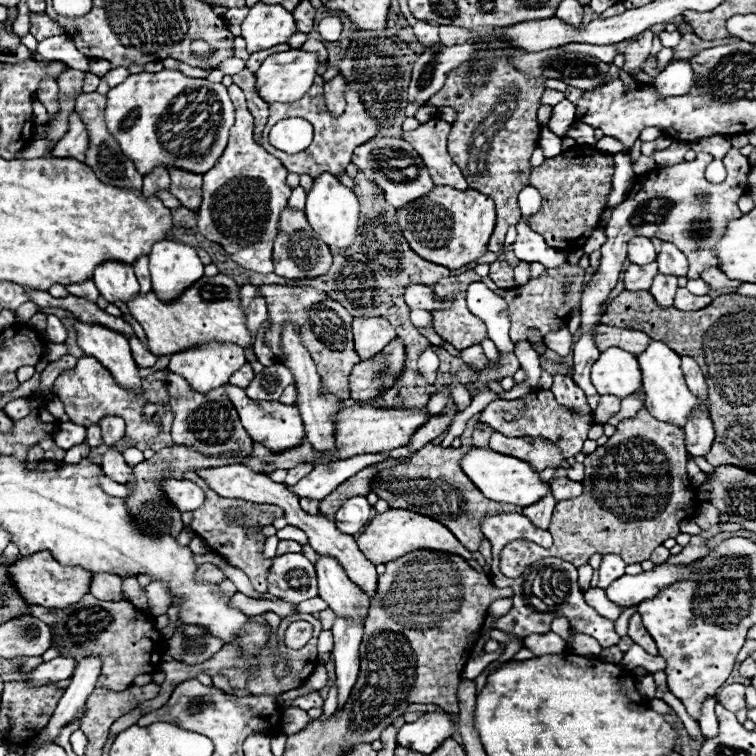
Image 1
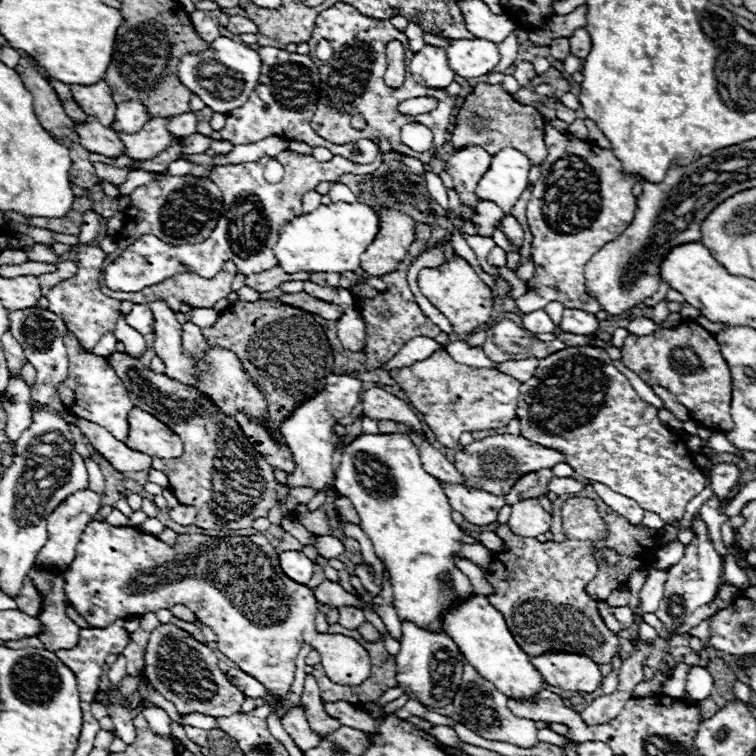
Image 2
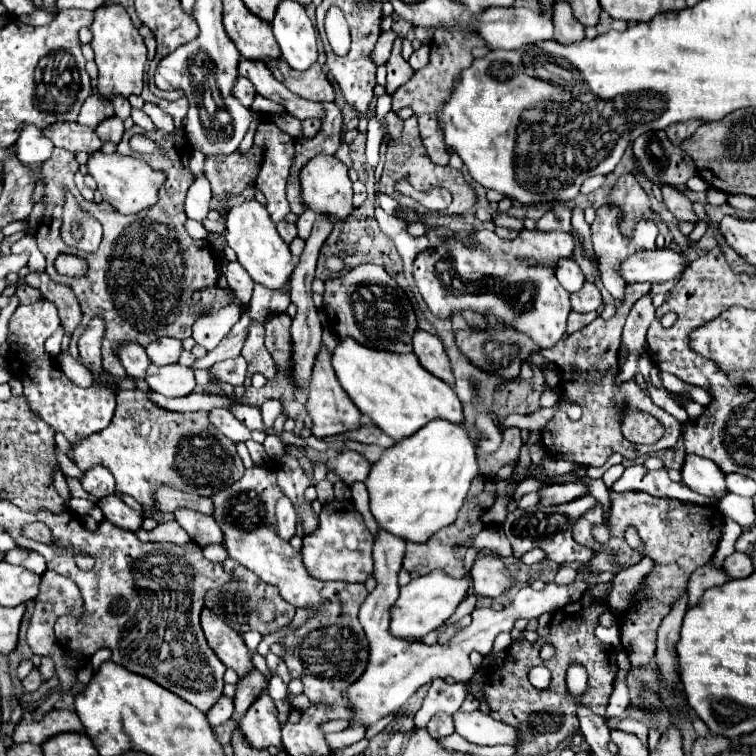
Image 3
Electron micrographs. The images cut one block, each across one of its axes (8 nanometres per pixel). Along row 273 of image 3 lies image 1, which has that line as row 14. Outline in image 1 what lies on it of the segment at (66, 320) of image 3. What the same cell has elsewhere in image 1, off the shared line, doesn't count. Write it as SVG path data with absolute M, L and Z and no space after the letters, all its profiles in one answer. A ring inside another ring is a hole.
M30 14L30 34L38 42L42 42L42 40L46 40L50 36L58 36L62 32L64 30L56 22L52 22L46 14Z

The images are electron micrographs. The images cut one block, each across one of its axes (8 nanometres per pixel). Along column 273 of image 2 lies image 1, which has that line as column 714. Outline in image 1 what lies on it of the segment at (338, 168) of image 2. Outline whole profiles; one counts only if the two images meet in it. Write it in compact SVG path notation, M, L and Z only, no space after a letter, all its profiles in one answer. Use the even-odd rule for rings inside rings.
M730 148L728 154L722 158L728 176L720 184L712 184L704 178L706 166L712 162L712 154L700 152L696 160L682 162L666 168L654 168L652 172L644 174L636 180L634 188L630 190L628 198L614 208L612 220L606 226L606 244L600 248L600 264L586 284L582 292L582 338L574 344L574 366L572 366L572 380L578 388L584 390L586 396L594 396L596 388L590 382L588 366L596 360L600 350L594 346L592 330L600 322L602 304L608 300L610 290L616 286L618 274L622 272L622 264L627 259L628 240L634 236L656 236L660 240L672 242L678 250L682 250L688 258L688 278L700 278L706 268L718 268L718 256L714 252L716 244L724 236L724 228L728 222L742 216L738 210L738 198L748 192L748 174L750 164L748 158L740 154L738 148Z

